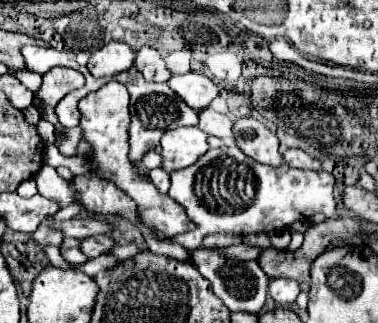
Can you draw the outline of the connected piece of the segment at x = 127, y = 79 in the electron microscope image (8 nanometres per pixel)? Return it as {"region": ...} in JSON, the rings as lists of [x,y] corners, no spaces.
{"region":[[[134,68],[120,72],[118,76],[114,76],[114,80],[122,82],[130,92],[130,116],[132,116],[132,120],[130,120],[130,128],[128,128],[128,144],[130,144],[130,160],[134,164],[140,162],[144,152],[154,150],[160,144],[160,136],[164,130],[198,124],[198,114],[178,94],[170,92],[170,88],[166,84],[146,82],[142,78],[142,74]]]}

